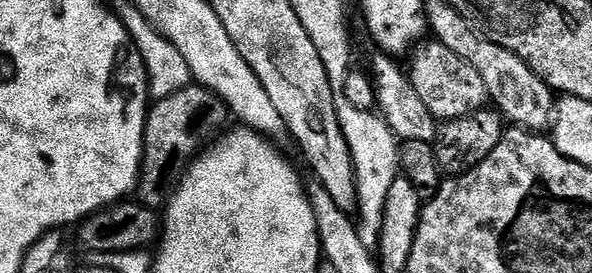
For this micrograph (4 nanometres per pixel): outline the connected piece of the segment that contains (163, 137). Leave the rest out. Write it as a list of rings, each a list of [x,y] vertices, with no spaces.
[[[190,84],[175,92],[175,96],[156,99],[145,115],[145,154],[141,158],[141,176],[135,191],[141,205],[160,211],[193,159],[218,137],[220,126],[230,118],[231,111],[225,101],[206,86]]]

